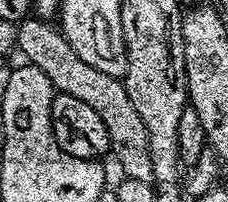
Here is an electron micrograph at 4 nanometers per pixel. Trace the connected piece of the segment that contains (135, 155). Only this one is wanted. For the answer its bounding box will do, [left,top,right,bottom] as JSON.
[16,16,153,184]

